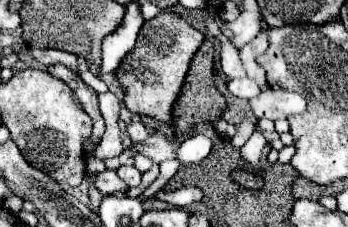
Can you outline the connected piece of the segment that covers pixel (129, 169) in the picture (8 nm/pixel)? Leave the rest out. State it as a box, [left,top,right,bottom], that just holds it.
[117,166,141,188]

